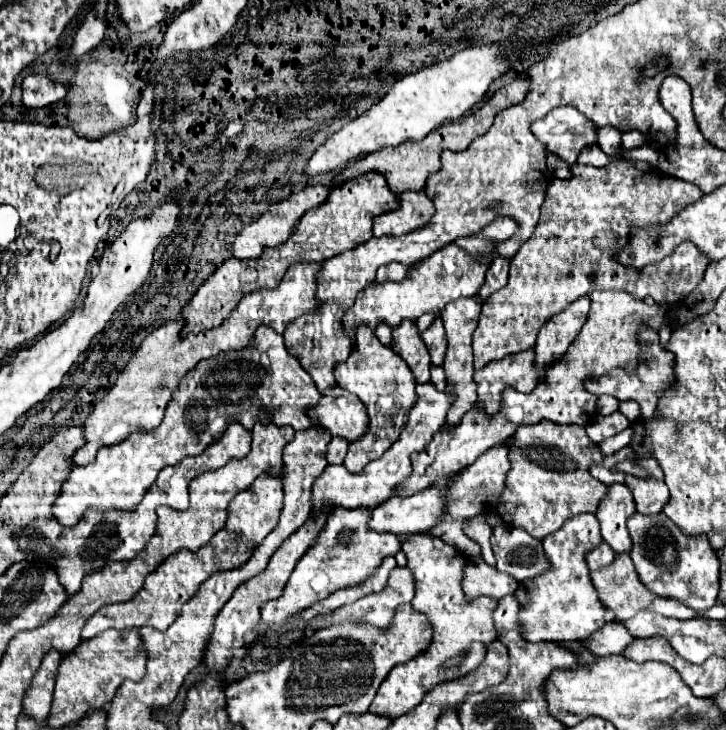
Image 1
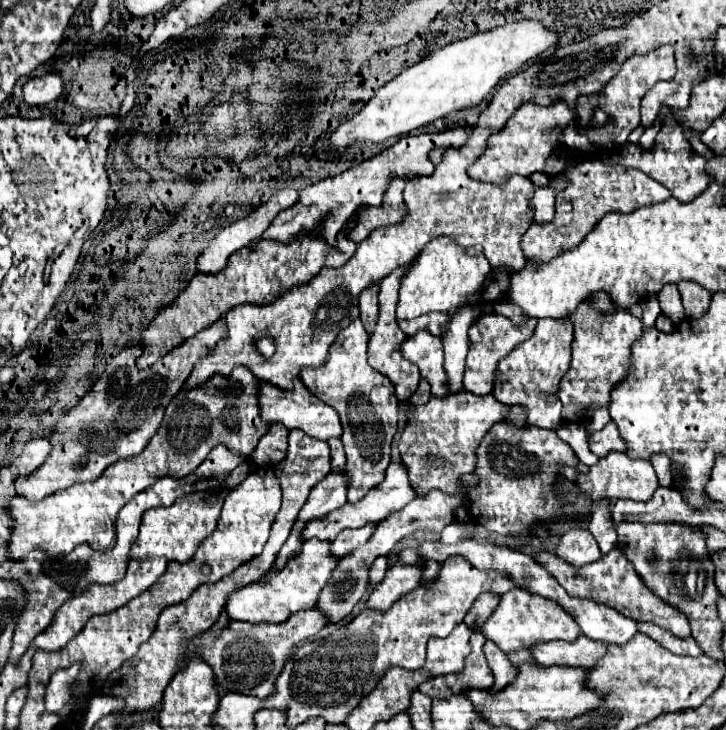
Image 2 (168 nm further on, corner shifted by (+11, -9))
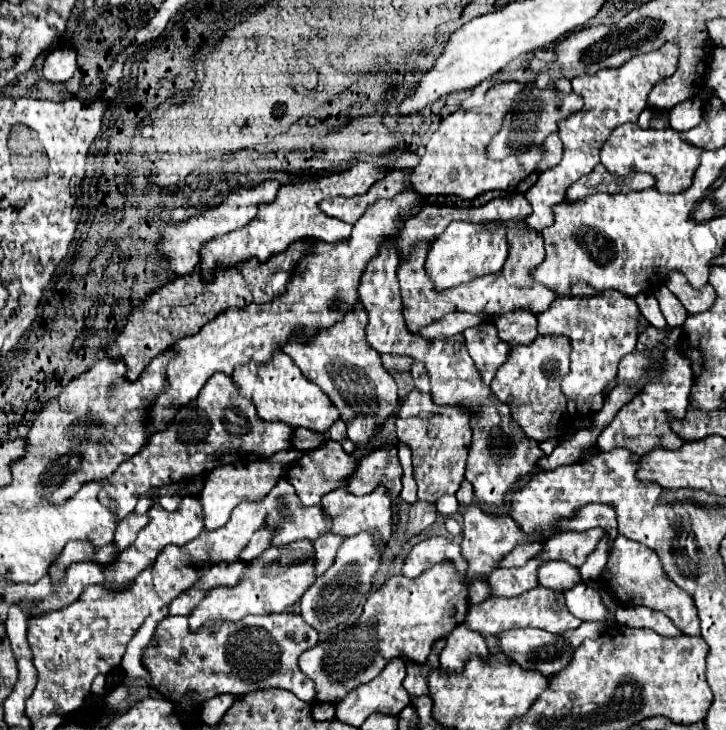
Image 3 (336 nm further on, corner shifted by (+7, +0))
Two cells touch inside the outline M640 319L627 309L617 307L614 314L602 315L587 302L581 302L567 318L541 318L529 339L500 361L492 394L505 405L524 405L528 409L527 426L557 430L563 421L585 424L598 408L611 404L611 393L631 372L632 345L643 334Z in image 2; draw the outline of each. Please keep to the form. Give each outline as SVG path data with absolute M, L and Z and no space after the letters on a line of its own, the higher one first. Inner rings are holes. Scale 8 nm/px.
M581 302L574 313L567 317L574 329L571 343L571 363L561 377L557 396L562 404L565 422L585 424L598 408L611 404L611 393L631 372L632 345L643 334L643 323L627 309L617 307L614 314L602 315L587 302Z
M541 318L529 339L500 361L492 394L505 405L524 405L528 409L527 426L557 430L563 423L562 404L557 396L561 377L571 363L574 329L568 318Z

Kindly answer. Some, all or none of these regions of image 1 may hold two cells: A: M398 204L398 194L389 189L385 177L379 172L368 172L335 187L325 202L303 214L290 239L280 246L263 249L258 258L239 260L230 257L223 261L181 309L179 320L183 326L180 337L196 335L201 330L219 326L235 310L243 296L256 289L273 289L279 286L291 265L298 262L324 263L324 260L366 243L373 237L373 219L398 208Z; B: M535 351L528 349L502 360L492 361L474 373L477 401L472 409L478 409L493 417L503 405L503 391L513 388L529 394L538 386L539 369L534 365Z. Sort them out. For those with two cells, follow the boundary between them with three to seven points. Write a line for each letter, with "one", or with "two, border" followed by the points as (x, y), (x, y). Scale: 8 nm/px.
A: one
B: one

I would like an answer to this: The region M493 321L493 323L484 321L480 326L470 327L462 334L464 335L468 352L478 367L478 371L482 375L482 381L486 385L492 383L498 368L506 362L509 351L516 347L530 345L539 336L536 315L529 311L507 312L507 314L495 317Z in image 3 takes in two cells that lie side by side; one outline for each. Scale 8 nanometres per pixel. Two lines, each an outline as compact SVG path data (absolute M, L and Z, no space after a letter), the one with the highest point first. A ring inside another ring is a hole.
M529 311L507 312L493 320L498 338L508 344L508 349L530 345L538 337L537 318Z
M486 321L480 326L468 328L462 335L468 352L482 375L482 381L490 385L498 368L509 356L508 344L498 338L496 326Z

